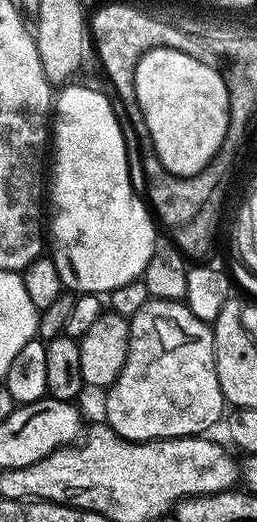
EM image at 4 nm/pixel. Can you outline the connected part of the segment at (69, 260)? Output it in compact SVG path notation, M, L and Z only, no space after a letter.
M62 85L56 91L52 109L51 185L47 190L48 201L49 198L53 201L53 223L47 226L48 233L49 230L53 233L51 257L62 280L69 278L69 270L73 273L73 282L80 293L107 296L144 275L147 260L151 260L157 248L159 235L153 227L155 218L150 207L132 186L121 131L122 119L113 112L107 95L89 86L73 85Z

